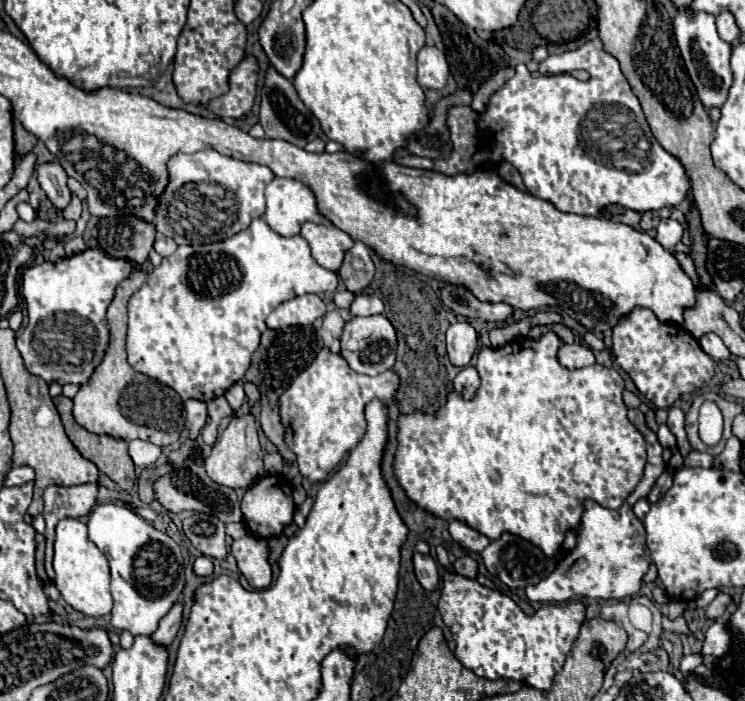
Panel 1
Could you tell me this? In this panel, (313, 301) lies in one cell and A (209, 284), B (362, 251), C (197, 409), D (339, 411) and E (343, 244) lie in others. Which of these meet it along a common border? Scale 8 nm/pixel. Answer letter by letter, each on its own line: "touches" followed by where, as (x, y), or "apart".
A: touches (288, 300)
B: apart
C: apart
D: apart
E: apart

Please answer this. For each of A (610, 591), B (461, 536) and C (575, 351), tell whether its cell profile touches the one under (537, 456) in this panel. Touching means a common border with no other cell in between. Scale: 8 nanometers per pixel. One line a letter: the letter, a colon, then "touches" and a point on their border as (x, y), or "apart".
A: touches (637, 483)
B: touches (471, 527)
C: touches (566, 366)

